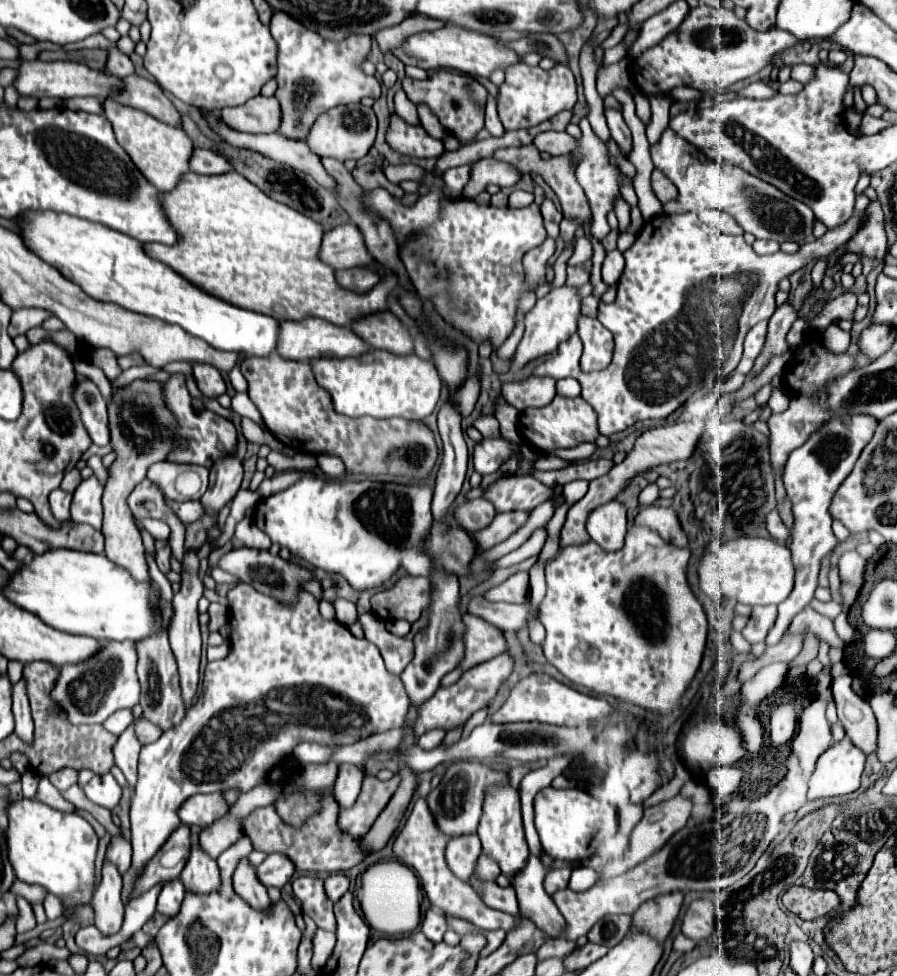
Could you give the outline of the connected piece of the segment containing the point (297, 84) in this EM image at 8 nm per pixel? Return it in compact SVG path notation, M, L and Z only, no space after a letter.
M273 13L269 29L279 47L275 75L275 97L281 105L279 135L295 141L307 141L313 121L331 107L337 107L339 103L357 103L361 97L379 99L381 83L359 69L359 63L371 49L371 37L347 37L347 41L341 43L323 41L323 37L311 33L311 29L297 21L291 21L285 13Z

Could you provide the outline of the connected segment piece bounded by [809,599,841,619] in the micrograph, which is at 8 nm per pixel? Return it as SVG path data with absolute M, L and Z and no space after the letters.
M813 599L809 605L811 605L811 607L815 607L816 611L819 611L819 613L823 615L829 616L831 619L835 619L835 617L841 613L839 603L821 603L821 601Z

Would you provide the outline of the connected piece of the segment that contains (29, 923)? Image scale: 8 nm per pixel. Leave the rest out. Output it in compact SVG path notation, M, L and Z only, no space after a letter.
M17 897L17 907L19 907L19 915L16 921L17 933L31 931L37 925L33 909L31 909L31 903Z

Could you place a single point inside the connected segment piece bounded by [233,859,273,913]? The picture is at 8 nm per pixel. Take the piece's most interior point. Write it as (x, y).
(245, 883)

